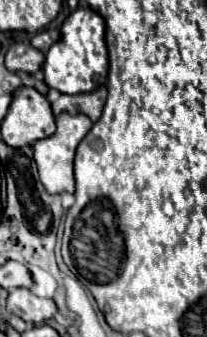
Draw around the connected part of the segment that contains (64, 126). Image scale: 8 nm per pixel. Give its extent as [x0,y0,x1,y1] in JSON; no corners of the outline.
[33,115,92,195]

